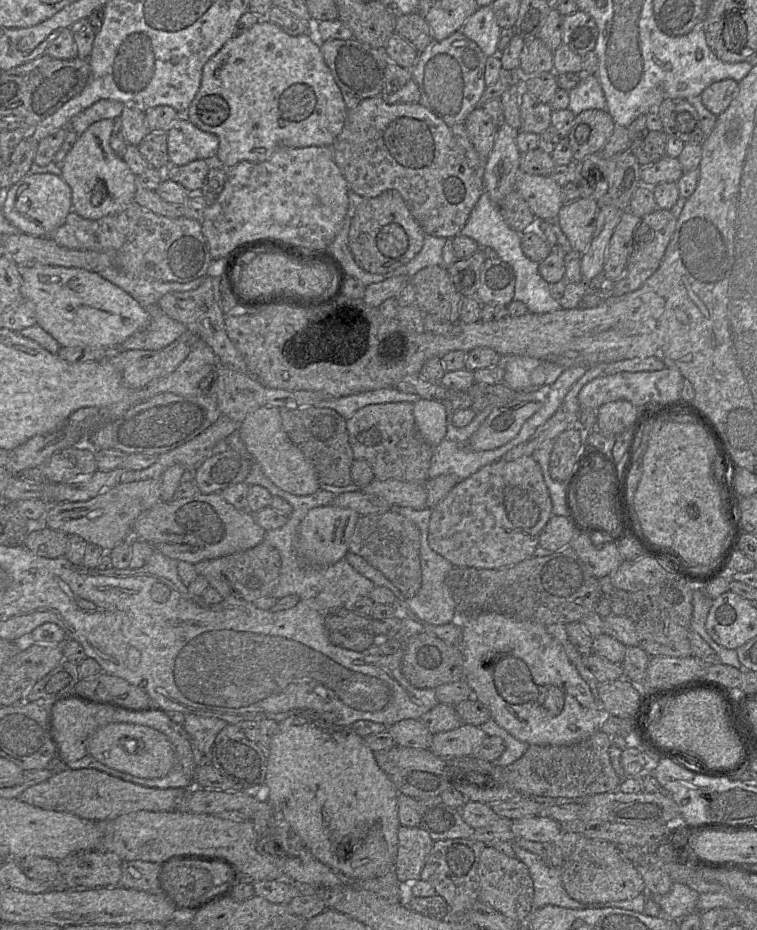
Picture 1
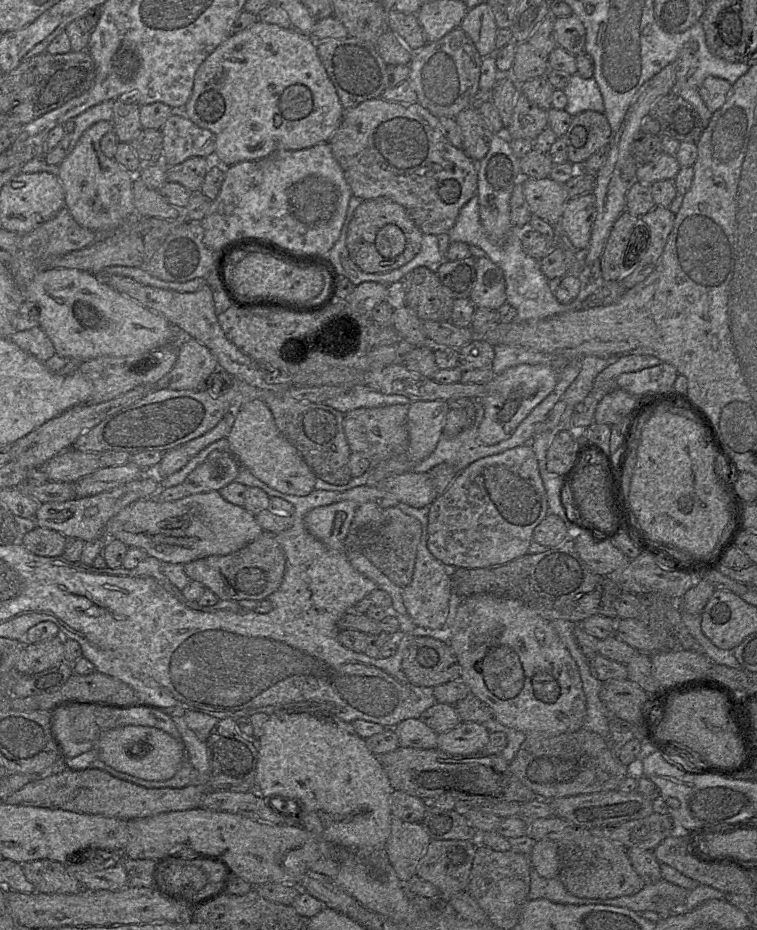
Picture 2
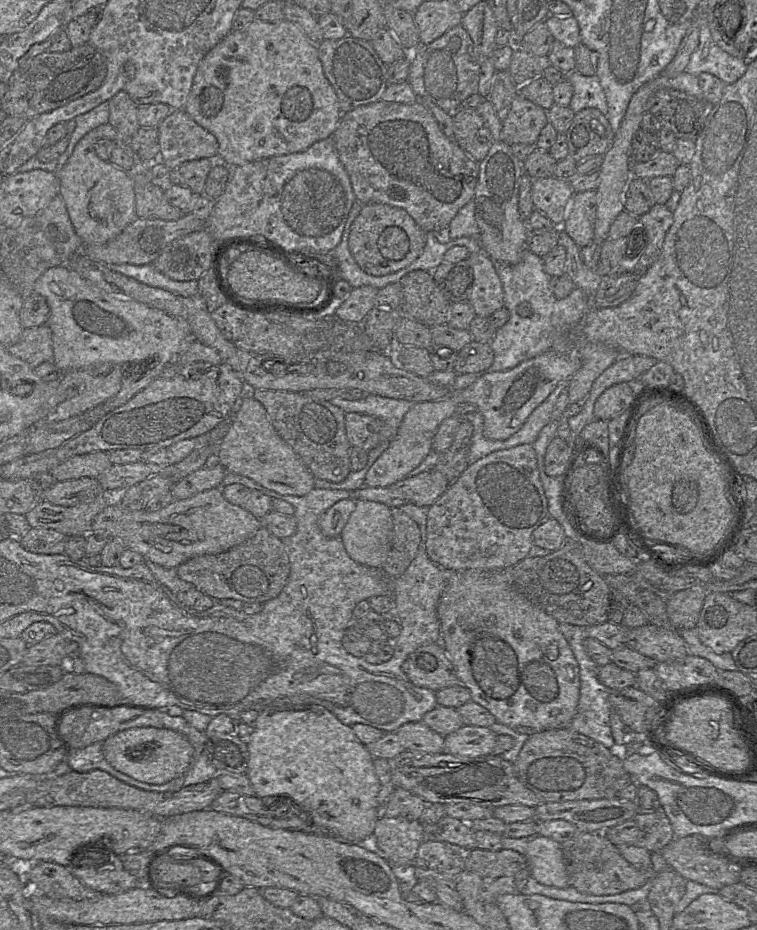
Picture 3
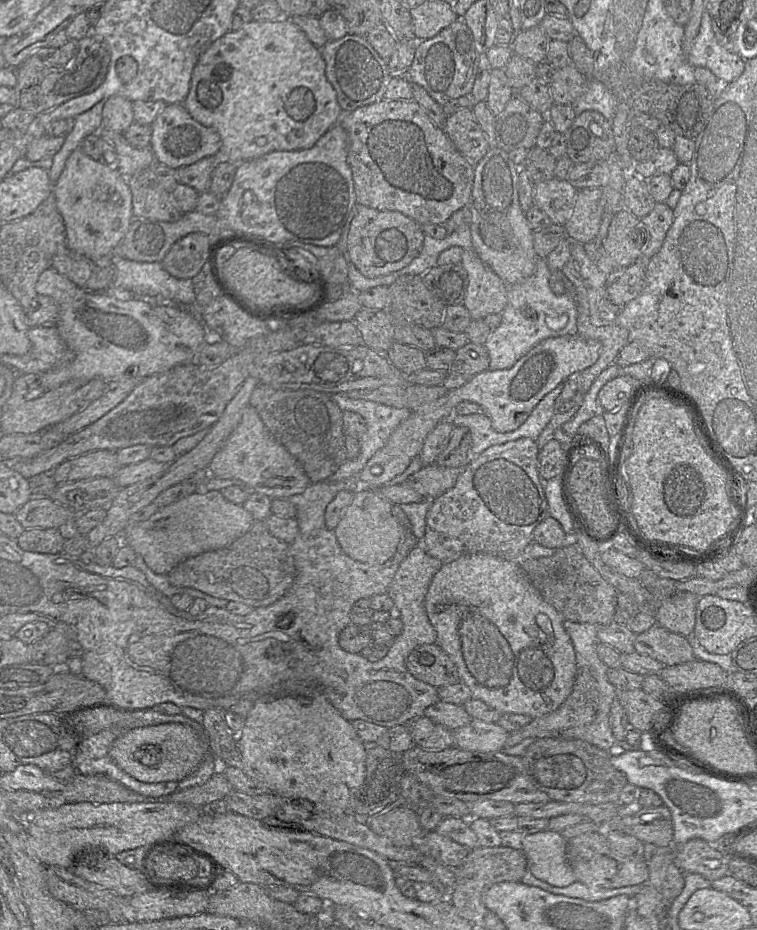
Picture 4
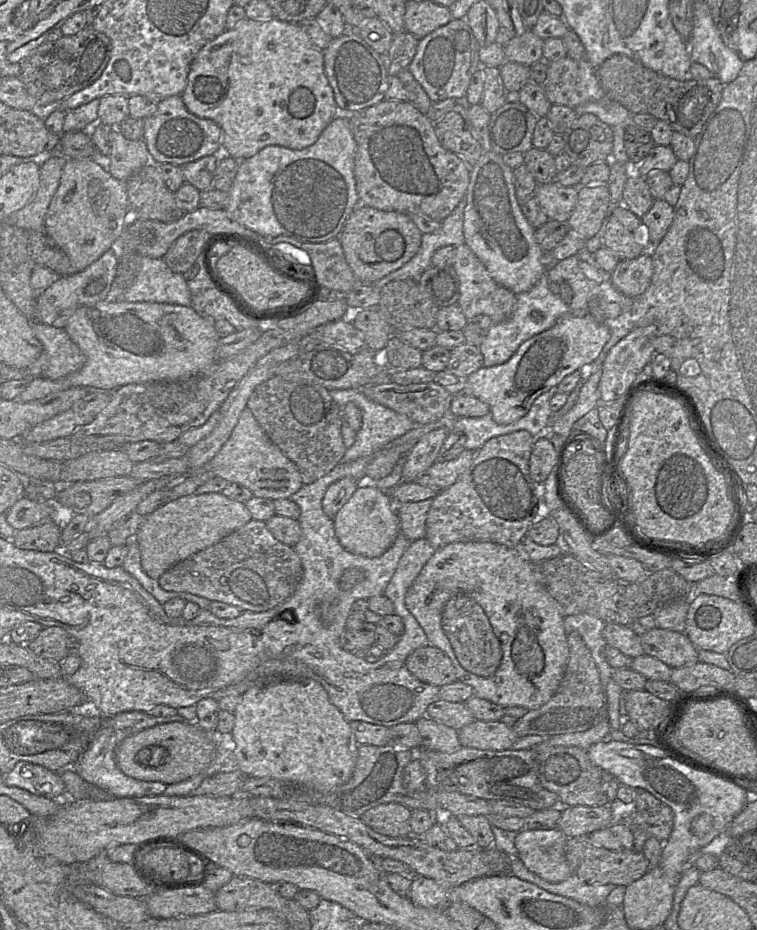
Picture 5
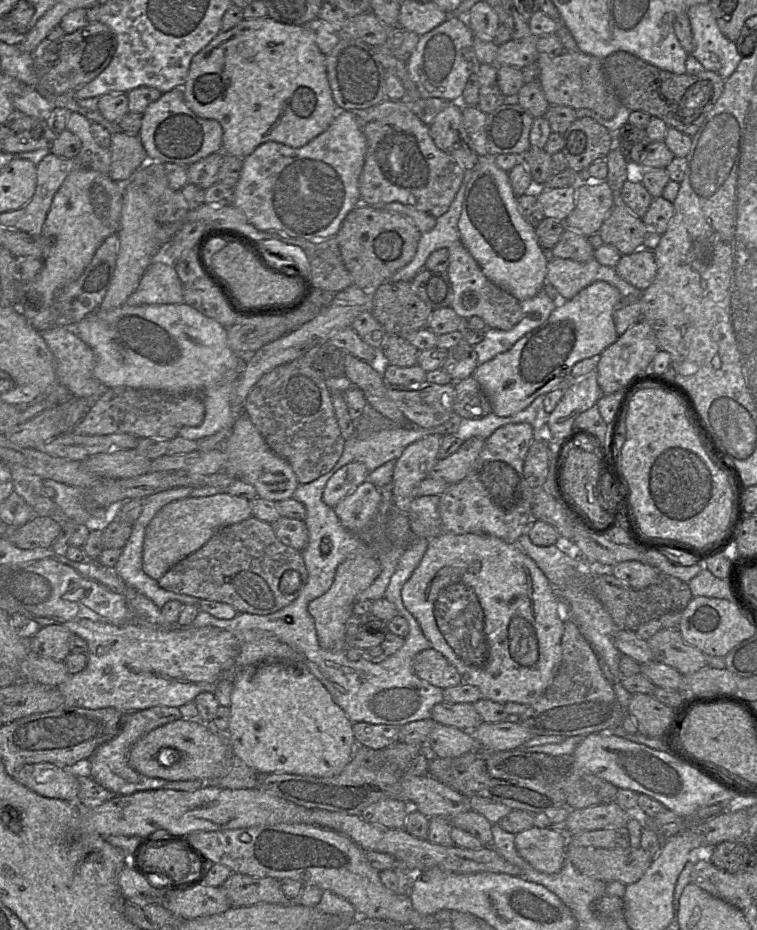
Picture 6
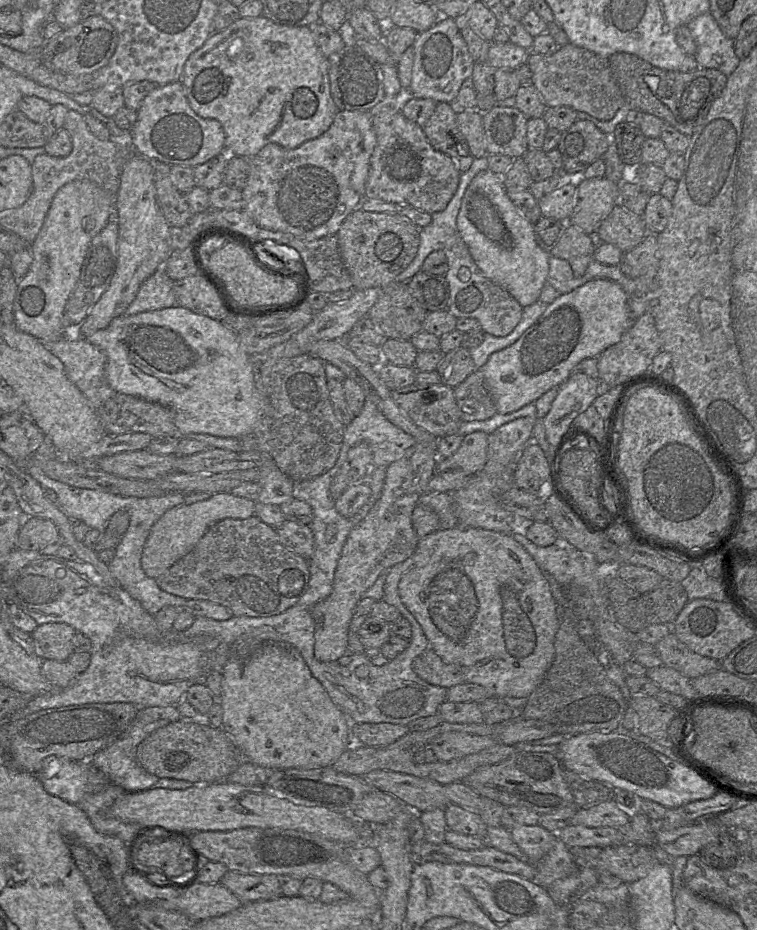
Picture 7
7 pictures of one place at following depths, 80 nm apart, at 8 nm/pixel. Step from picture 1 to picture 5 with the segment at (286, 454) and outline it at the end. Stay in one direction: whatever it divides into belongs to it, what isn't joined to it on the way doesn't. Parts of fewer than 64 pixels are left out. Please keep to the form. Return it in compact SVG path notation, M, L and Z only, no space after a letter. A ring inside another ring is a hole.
M246 407L230 437L204 467L207 475L248 488L254 497L270 500L290 499L304 485L297 465L273 443Z

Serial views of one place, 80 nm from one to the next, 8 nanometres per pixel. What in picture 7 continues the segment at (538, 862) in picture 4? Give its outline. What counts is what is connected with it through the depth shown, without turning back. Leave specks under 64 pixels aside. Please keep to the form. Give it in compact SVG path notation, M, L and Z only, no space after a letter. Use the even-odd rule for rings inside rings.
M522 825L510 830L511 836L521 851L535 864L550 850L556 833L540 825Z

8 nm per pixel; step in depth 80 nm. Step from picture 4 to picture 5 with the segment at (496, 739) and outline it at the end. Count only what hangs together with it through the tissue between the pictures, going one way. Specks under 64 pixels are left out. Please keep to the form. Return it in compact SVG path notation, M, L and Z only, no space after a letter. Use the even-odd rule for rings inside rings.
M481 720L460 729L458 737L461 747L494 751L509 750L518 739L514 729L505 723Z

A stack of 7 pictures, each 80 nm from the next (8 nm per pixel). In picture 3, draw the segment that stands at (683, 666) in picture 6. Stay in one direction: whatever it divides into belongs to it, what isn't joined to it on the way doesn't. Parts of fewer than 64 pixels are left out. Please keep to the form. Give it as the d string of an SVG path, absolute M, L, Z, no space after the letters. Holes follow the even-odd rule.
M652 623L627 629L625 645L656 663L682 659L689 654L678 630L668 630Z

